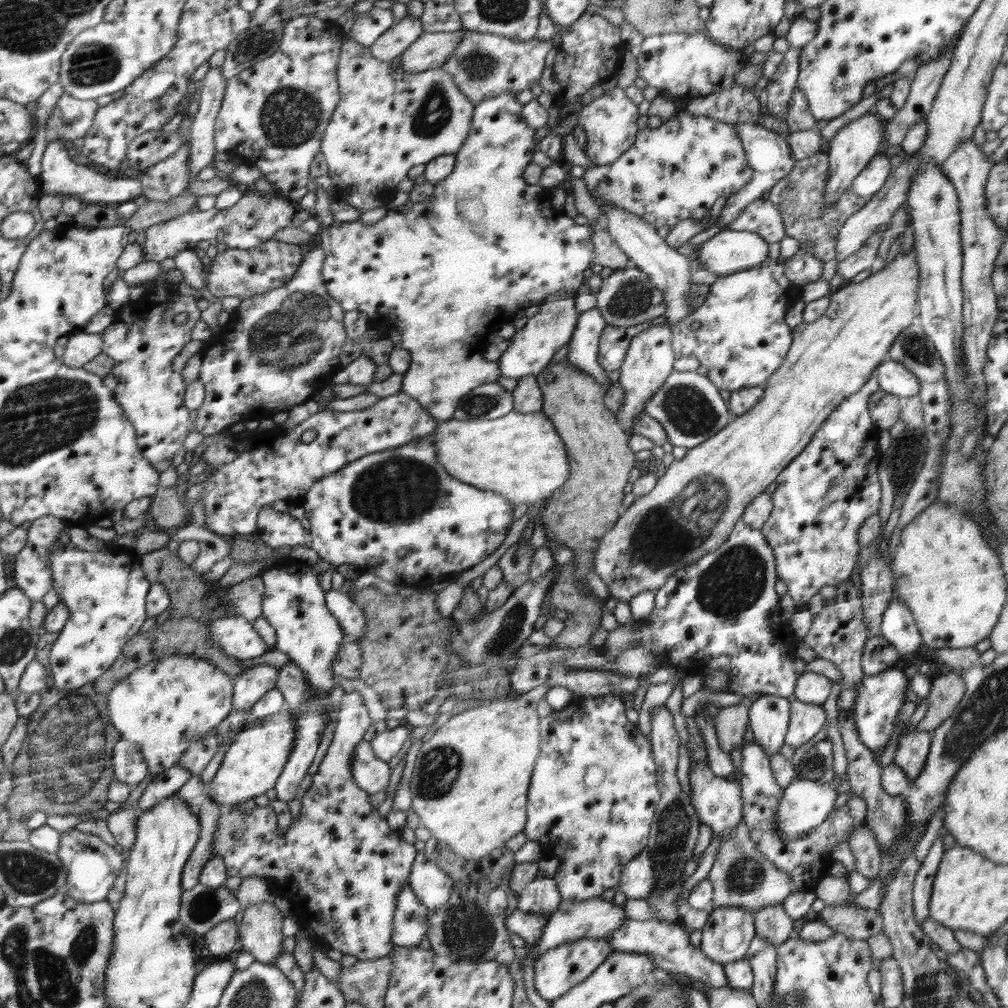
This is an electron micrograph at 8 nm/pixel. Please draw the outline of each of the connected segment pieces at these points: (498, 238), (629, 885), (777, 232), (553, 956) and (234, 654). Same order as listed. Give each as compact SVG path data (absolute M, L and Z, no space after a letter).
M502 92L500 95L490 96L490 98L485 99L482 103L476 104L473 111L473 120L472 126L470 126L470 134L468 134L466 142L462 144L462 148L460 148L460 150L458 150L458 152L455 154L455 170L452 171L452 174L448 176L447 179L444 179L442 182L434 185L433 195L430 196L430 198L426 198L426 200L422 200L420 202L409 200L404 205L398 206L392 210L388 210L386 215L381 220L378 220L378 222L372 225L366 225L362 223L361 220L348 223L334 221L331 225L328 225L327 227L323 226L318 230L318 245L323 249L323 252L327 254L327 259L324 260L322 273L326 279L328 292L330 292L331 295L335 297L335 300L339 301L339 303L343 305L345 309L348 309L349 311L360 310L366 313L369 319L372 318L372 324L376 324L376 333L380 333L382 336L390 338L395 348L404 348L404 350L411 352L411 367L408 368L408 370L403 374L404 377L402 380L401 391L408 394L408 396L414 397L414 399L419 401L421 405L428 408L428 412L430 412L433 417L438 419L439 422L452 418L452 416L455 414L456 408L459 406L459 403L462 402L462 399L465 395L468 395L471 391L474 391L476 387L482 386L482 384L498 381L498 376L500 376L500 364L498 364L498 360L492 361L490 366L440 366L440 364L442 364L442 362L446 362L446 360L450 360L448 364L470 364L470 362L484 362L484 360L482 360L482 354L484 353L484 350L487 348L488 344L486 343L486 338L476 340L476 334L486 334L490 328L492 328L492 330L495 332L498 332L498 330L503 325L511 324L518 312L523 313L524 310L529 306L540 305L548 296L554 294L554 292L560 292L562 290L577 291L583 282L584 270L592 266L592 257L594 257L595 252L595 245L592 243L592 225L578 225L573 222L573 219L567 220L564 218L560 222L556 222L552 214L540 214L540 212L542 212L542 202L544 202L544 198L549 197L549 191L543 187L528 184L527 181L524 180L524 170L527 170L528 162L530 162L530 158L532 158L534 150L536 150L536 143L539 142L534 142L534 130L532 130L531 125L528 125L526 121L523 121L522 109L523 106L516 101L516 93L514 92Z
M647 850L642 851L624 867L623 876L616 887L627 898L646 899L656 887L655 865Z
M762 197L746 206L728 229L759 233L768 244L780 242L785 235L785 226L778 208Z
M604 939L576 940L549 951L533 964L532 979L536 992L548 1002L560 999L566 992L590 977L611 954L611 945Z
M230 614L209 623L209 626L209 644L224 650L230 658L256 658L269 650L252 622L244 616Z

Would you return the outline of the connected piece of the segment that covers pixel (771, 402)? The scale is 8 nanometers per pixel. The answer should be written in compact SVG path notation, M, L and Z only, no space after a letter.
M914 249L901 252L886 267L861 282L845 283L832 292L828 308L818 320L803 321L792 330L794 339L790 351L782 366L768 379L760 402L750 411L734 417L730 424L702 445L689 449L685 458L663 468L655 488L649 494L636 498L624 512L624 519L601 539L596 552L595 572L606 583L610 597L628 602L640 592L656 592L677 570L727 542L748 503L774 487L780 472L807 449L815 432L830 418L831 412L867 384L867 379L891 350L896 336L915 322L920 283L916 255Z

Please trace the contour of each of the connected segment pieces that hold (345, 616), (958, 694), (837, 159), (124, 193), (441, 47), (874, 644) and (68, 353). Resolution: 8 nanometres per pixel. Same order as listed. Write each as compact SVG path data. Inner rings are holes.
M338 590L327 593L327 606L332 613L339 617L346 636L357 641L366 632L366 615L362 608L351 600L346 594Z
M958 671L942 675L931 681L928 694L928 711L917 726L906 726L902 734L910 730L933 732L955 711L965 693L965 684Z
M872 111L864 114L858 120L854 120L840 128L836 135L826 142L827 148L825 149L829 160L829 177L826 181L826 189L824 189L824 204L834 204L838 202L838 198L851 188L851 184L863 172L871 159L876 156L880 142L883 136L880 132L880 122L877 120Z
M56 139L49 141L43 158L40 174L42 194L78 195L87 204L117 203L134 201L144 195L143 179L110 177L105 174L94 175L88 165L77 164L68 154L69 143Z
M439 31L425 33L400 55L399 64L404 74L416 74L424 70L440 68L461 40L459 32Z
M880 634L870 637L867 639L867 647L863 650L863 673L866 677L874 676L895 666L900 656L894 646Z
M84 330L71 333L62 361L72 368L84 368L104 352L104 343L100 333L90 334Z

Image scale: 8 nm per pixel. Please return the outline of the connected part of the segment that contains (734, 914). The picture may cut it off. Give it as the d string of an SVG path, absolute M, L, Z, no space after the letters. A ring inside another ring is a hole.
M720 906L712 908L702 930L705 956L724 965L745 959L754 939L755 917L744 907Z

